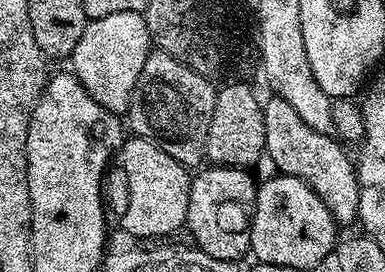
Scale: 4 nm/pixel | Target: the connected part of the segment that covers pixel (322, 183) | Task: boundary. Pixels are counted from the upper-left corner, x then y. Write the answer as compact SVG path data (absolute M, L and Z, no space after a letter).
M273 95L271 99L265 99L262 104L266 126L264 151L267 159L270 158L276 163L277 173L305 180L310 190L314 190L314 194L318 194L318 198L326 202L326 210L330 210L337 225L355 225L360 211L353 157L344 153L345 145L339 139L333 138L329 133L314 130L306 122L302 122L290 102L277 95Z

